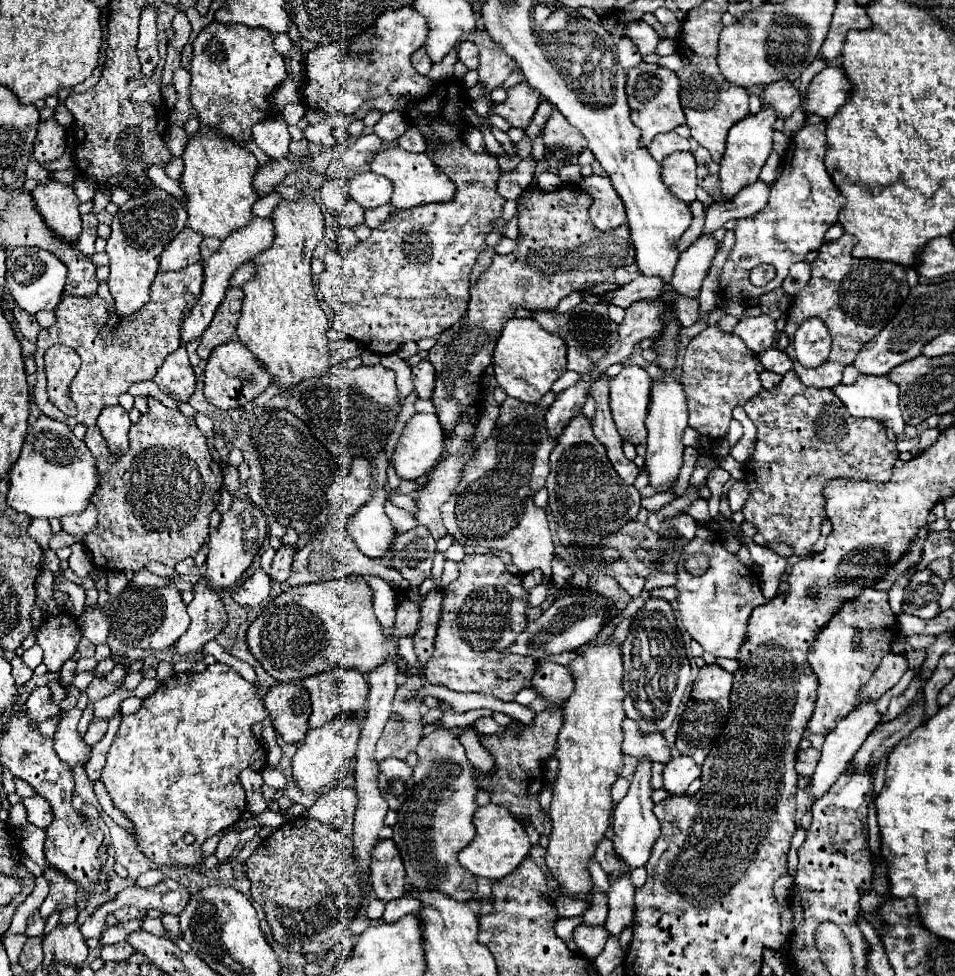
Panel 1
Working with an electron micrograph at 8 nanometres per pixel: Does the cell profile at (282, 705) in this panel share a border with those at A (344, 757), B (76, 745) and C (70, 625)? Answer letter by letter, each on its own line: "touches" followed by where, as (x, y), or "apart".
A: touches (303, 737)
B: apart
C: apart

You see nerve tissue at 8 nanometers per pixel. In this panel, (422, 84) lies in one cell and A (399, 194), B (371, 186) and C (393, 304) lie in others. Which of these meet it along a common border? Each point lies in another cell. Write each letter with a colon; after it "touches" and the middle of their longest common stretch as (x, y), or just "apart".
A: apart
B: apart
C: touches (426, 96)

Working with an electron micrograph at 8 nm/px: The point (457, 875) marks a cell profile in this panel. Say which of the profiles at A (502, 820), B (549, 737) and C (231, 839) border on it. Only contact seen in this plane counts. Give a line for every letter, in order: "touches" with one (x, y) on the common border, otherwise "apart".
A: touches (466, 846)
B: touches (476, 779)
C: apart

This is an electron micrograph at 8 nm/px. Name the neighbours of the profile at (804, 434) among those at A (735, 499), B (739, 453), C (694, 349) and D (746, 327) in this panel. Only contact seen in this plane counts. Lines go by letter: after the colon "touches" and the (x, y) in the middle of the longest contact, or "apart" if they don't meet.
A: touches (748, 494)
B: touches (756, 434)
C: touches (753, 397)
D: apart

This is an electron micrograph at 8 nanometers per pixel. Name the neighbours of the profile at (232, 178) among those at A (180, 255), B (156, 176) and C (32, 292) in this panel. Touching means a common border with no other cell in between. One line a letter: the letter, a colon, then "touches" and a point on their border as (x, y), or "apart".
A: touches (196, 230)
B: touches (181, 190)
C: apart

